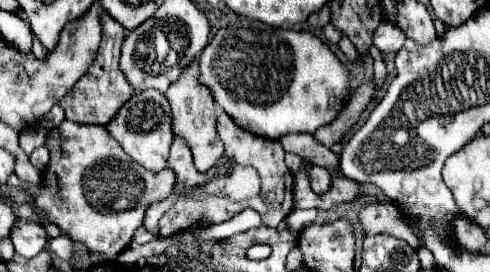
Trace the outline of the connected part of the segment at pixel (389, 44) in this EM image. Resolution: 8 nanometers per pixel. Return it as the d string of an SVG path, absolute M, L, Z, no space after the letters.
M382 21L378 25L378 29L374 31L374 37L372 37L372 43L384 51L384 53L396 53L404 47L404 41L406 41L406 35L400 27L392 25L390 21Z

